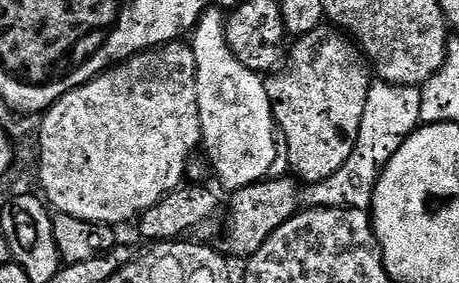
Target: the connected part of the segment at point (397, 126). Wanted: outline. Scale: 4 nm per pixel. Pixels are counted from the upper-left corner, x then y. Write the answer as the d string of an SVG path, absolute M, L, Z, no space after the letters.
M380 80L374 82L366 97L365 112L361 117L357 143L349 159L329 179L302 186L299 190L300 206L368 210L372 192L389 159L400 149L404 139L414 133L421 123L421 93L422 90L418 86L391 85Z

